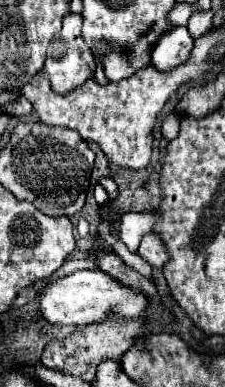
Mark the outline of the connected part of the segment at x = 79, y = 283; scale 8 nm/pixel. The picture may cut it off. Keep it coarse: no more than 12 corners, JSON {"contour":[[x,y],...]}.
{"contour":[[76,271],[36,291],[52,325],[142,315],[148,305],[102,271]]}

